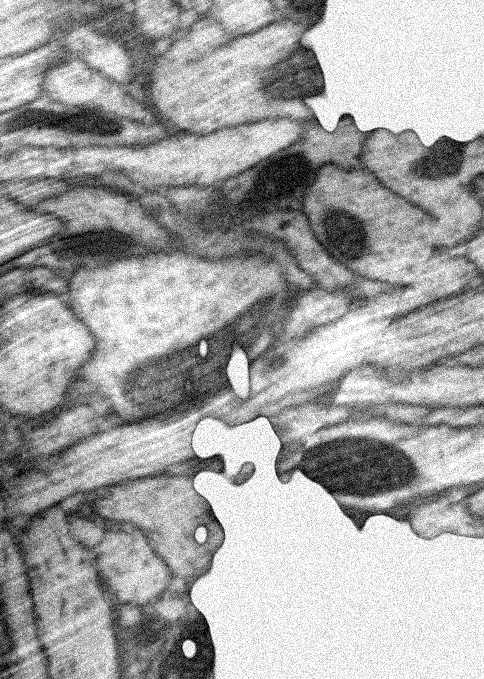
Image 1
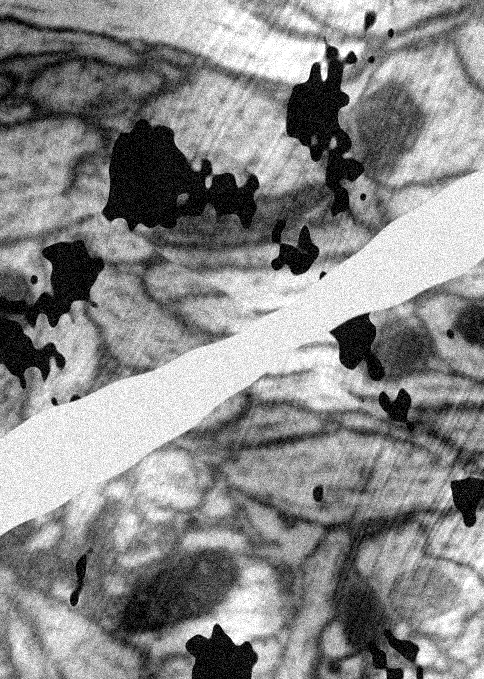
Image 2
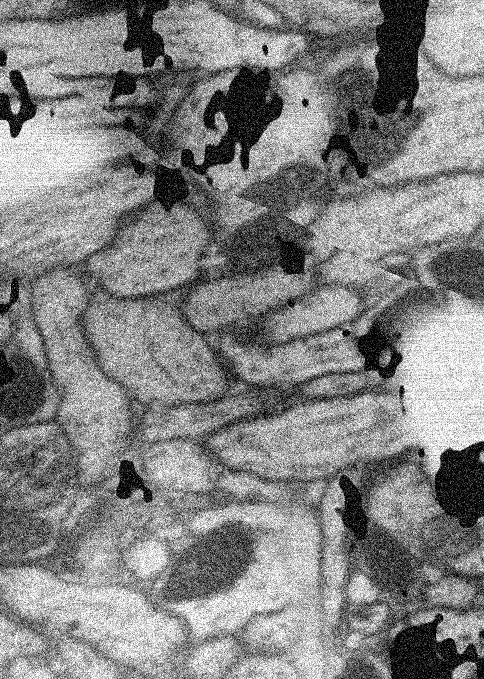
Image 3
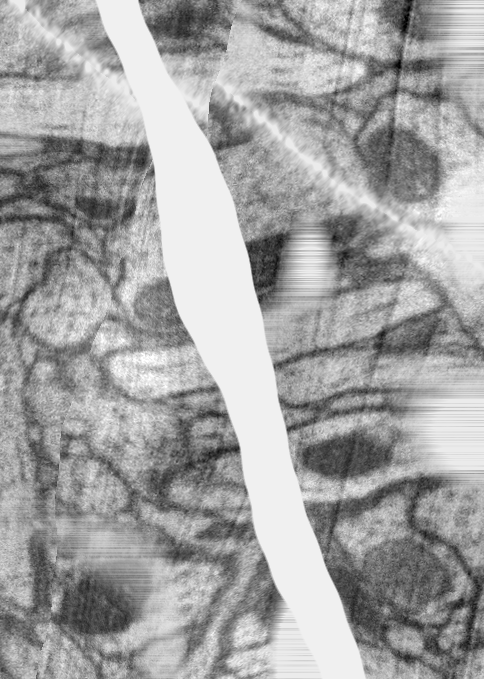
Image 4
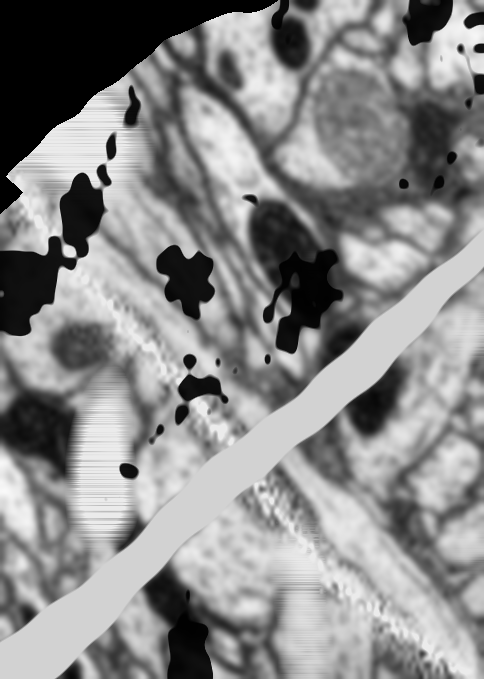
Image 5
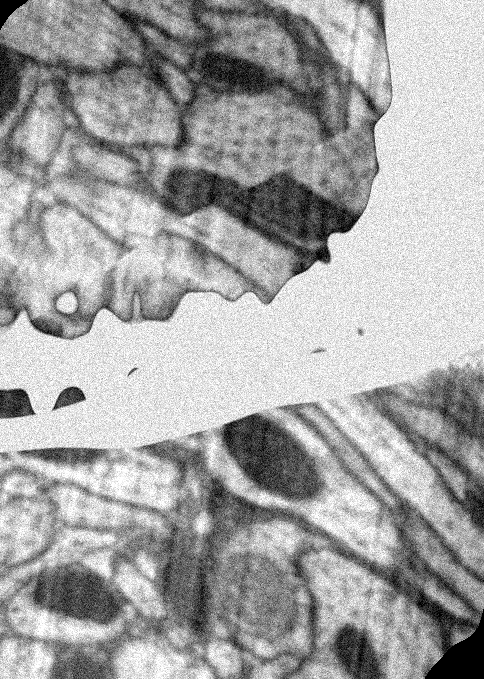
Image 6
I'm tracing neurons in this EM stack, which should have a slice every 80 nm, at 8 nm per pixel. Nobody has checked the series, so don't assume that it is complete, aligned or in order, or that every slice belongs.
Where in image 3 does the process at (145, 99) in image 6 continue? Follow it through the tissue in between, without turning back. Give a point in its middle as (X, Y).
(159, 251)

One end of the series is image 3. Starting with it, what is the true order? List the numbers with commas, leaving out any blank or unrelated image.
3, 2, 4, 6, 1, 5

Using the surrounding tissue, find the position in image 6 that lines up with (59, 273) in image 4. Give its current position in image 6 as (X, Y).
(134, 93)

